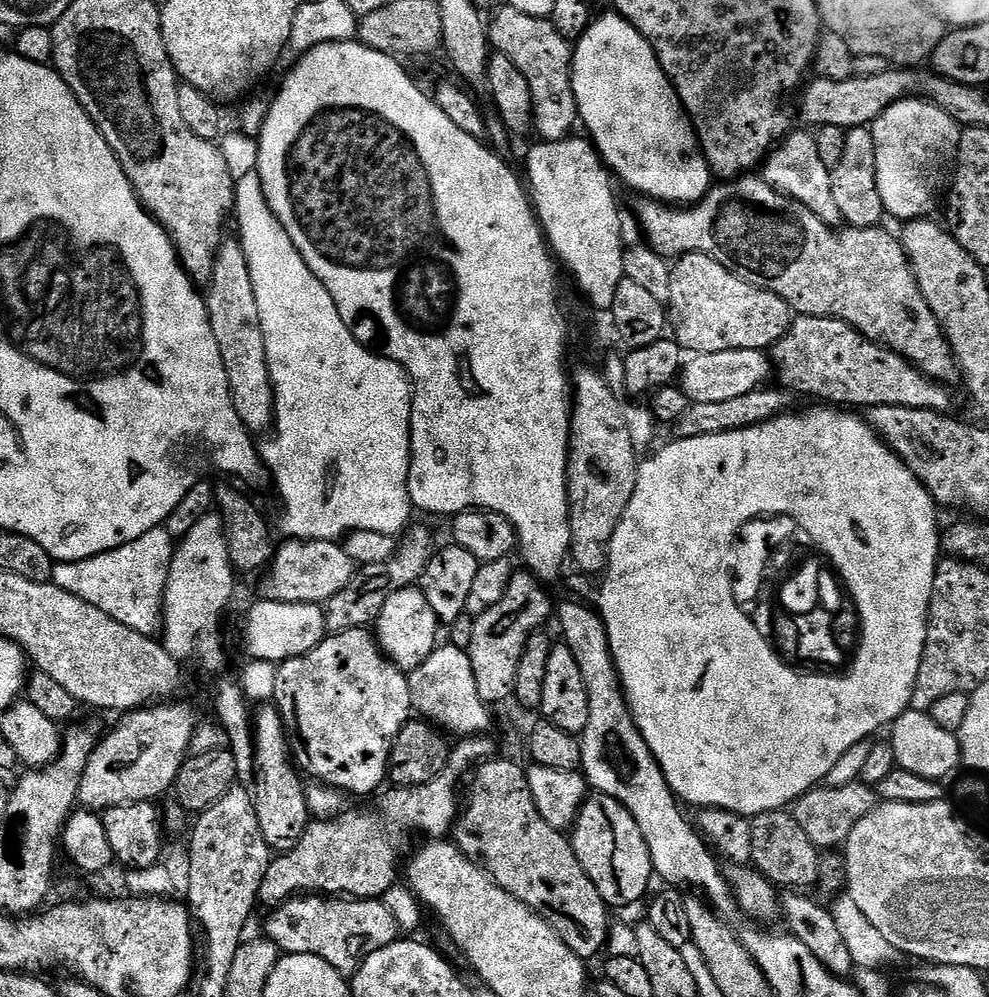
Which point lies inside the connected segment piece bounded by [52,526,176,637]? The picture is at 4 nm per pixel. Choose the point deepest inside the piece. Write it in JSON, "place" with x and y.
{"place":[128,583]}

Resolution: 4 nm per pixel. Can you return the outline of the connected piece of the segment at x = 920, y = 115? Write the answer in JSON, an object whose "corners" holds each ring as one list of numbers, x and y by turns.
{"corners":[[909,98,887,108,870,127,876,147,878,194,884,203,885,213,900,220,899,222,911,222,927,217,931,213,928,211,935,206,936,199,940,196,940,187,943,184,945,187,946,177,954,160,956,144,960,140,958,125,936,104,930,104,927,100,919,98]]}

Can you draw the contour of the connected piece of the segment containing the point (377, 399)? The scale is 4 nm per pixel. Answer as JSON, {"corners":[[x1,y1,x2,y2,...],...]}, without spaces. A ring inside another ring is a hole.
{"corners":[[249,170,235,177,236,182,236,206,234,209,234,228,238,233,238,239,246,254,246,262,250,266,250,282,254,282,254,299,258,301,258,318,262,318,262,334,266,338,266,362,270,370,270,378,272,379,272,393,276,395,276,407,274,409,274,431,267,437,269,438,265,444,262,444,262,459,265,468,268,469,271,479,276,480,276,492,280,495,280,504,284,507,284,513,280,516,280,528,285,533,285,537,293,540,334,540,339,541,348,535,349,532,377,532,378,534,386,534,387,536,396,536,403,533,409,527,408,519,414,515,412,500,408,496,408,475,410,474,410,462,412,461,412,382,408,378,408,371,404,369,398,362,388,360,385,356,379,355,367,348,363,348,354,338,354,334,350,334,350,330,346,326,346,322,342,322,342,314,338,314,338,306,334,302,334,298,326,290,326,286,322,286,322,282,318,282,318,278,310,270,310,266,306,266,306,262,302,258,302,254,298,254,298,246,294,246,294,242,290,238,290,234,286,234,286,226,282,226,282,222,278,222,278,218,274,214,274,210,270,210,270,202,266,202,266,194,262,190,262,178,259,172]]}

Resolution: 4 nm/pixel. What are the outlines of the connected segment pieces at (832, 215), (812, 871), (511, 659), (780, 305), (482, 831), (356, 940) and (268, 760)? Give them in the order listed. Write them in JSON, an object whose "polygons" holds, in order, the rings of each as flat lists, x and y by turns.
{"polygons":[[[793,131,791,135,780,141,772,149,770,155,762,165,762,179,767,182,775,192,795,200,804,208,808,208,822,222,836,226,841,223,838,206,834,203,834,190,832,189,832,174,830,169,818,158,818,146,815,135]],[[791,811,763,812,751,817,750,835,754,838,752,864,771,884,780,890,808,890,816,883,820,869,821,849,810,842,810,837,798,826]],[[519,570,508,580,504,593,474,619,474,634,470,638,467,654,474,668,478,697,487,706,511,701,514,697,514,678,518,678,518,662,522,662,522,652,526,642,534,633,545,627,548,619,553,619,554,604,548,597,543,583,531,572]],[[690,252,679,257,672,264,670,274,670,298,666,305,671,335,688,354,718,354,719,352,737,352,738,350,771,349,779,342,792,325,794,313,787,302,778,298,778,294,770,294,758,286,750,286,750,282,742,282,729,268,714,262,701,252]],[[493,758,475,769,471,777,472,793,469,796,467,793,466,803,454,829,454,843,469,859,476,861,495,884,502,886,502,890,530,906,546,920,562,938,562,942,574,950,574,954,578,954,585,962,591,961,591,956,603,953,608,943,610,909,598,894,594,882,590,882,586,870,582,870,572,849,571,839,561,829,550,826,542,814,538,814,538,806,534,806,534,794,530,794,528,773,520,766,512,759]],[[319,894,295,896,267,913,267,939,279,946,281,953,310,954,330,962,345,978,355,976,360,963,374,950,390,946,398,938,394,914,380,900,329,898]],[[274,706,261,707,254,716,254,741,256,740,256,788,254,799,262,838,266,838,273,853,288,852,306,834,310,823,308,793,305,781,294,763,290,747,290,732,284,726,280,711]]]}

